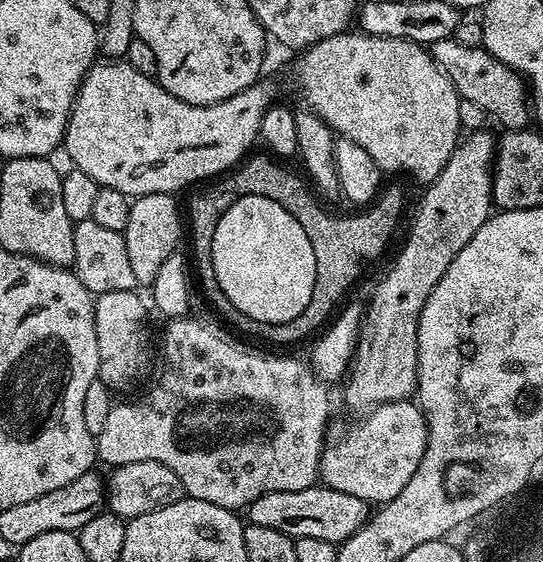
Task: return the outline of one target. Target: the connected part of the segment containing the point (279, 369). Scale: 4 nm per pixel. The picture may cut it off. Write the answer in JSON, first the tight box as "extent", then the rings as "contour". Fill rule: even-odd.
{"extent":[96,317,330,513],"contour":[[[183,317],[171,319],[162,331],[162,372],[154,383],[154,388],[147,395],[139,397],[135,403],[118,403],[111,406],[108,413],[108,421],[104,429],[96,437],[96,455],[99,460],[107,463],[107,468],[123,467],[136,461],[160,461],[160,465],[168,465],[176,477],[180,477],[180,485],[183,492],[189,498],[208,501],[212,505],[220,505],[224,509],[238,513],[249,508],[256,497],[264,493],[276,493],[277,491],[295,491],[296,489],[308,489],[315,486],[320,475],[320,464],[324,450],[324,440],[328,435],[330,419],[330,395],[327,384],[314,374],[313,370],[305,362],[298,359],[285,359],[282,355],[261,355],[250,347],[245,347],[241,338],[233,334],[225,335],[214,323],[205,323],[195,317]]]}

